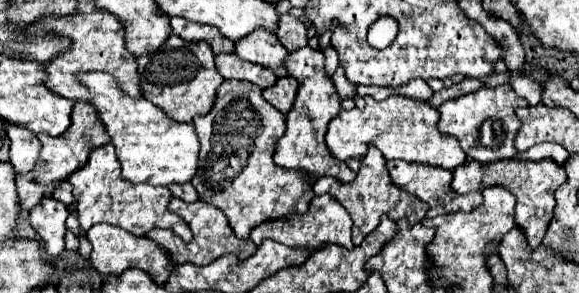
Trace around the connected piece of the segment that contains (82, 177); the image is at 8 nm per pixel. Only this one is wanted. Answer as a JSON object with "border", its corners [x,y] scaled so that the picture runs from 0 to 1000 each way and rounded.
{"border":[[[195,491],[164,505],[150,560],[119,601],[119,621],[126,628],[126,669],[130,669],[130,703],[133,703],[136,765],[140,765],[135,860],[145,881],[154,884],[159,860],[159,836],[147,809],[149,792],[161,765],[171,765],[171,758],[199,765],[233,805],[250,805],[261,778],[292,778],[306,805],[313,805],[320,826],[330,826],[333,812],[323,758],[313,737],[292,724],[288,710],[292,683],[299,676],[292,642],[271,642],[257,628],[226,628],[223,614],[209,601],[209,567],[206,567]]]}

